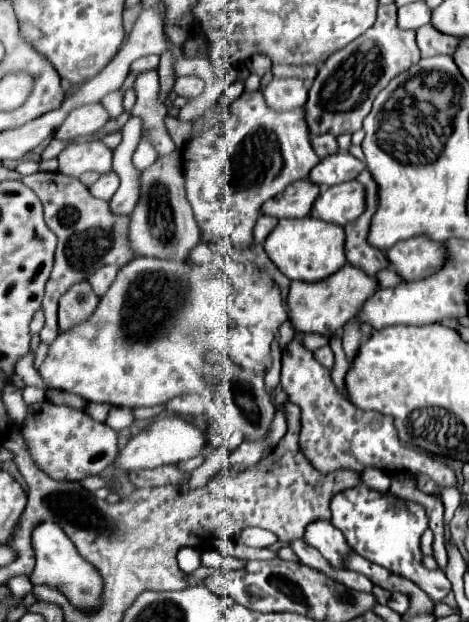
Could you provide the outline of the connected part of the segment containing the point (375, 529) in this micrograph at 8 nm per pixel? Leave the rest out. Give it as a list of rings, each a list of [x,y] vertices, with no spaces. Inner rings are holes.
[[[360,484],[356,488],[342,490],[330,500],[332,524],[344,534],[346,544],[362,558],[378,564],[406,580],[420,586],[434,602],[440,602],[450,592],[450,582],[444,570],[428,570],[422,564],[420,538],[428,528],[428,514],[422,504],[396,498],[390,492],[378,492]]]

